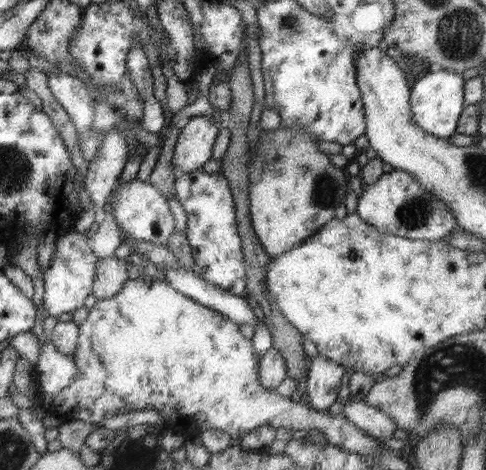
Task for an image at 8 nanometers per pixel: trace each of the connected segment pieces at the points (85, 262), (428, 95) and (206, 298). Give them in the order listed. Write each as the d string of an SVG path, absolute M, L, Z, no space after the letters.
M72 232L57 241L56 255L53 256L49 270L43 272L43 305L45 313L59 317L64 312L73 312L84 306L86 296L92 294L92 282L98 256L90 250L88 238L80 232Z
M442 68L416 79L413 83L411 102L417 124L436 137L449 139L450 136L454 136L457 133L458 118L466 105L464 85L465 80L462 75Z
M182 268L180 271L164 271L168 284L177 292L192 297L194 301L207 308L217 310L234 321L234 324L248 324L256 329L260 320L254 314L254 303L247 297L240 297L217 288L196 276L192 271Z

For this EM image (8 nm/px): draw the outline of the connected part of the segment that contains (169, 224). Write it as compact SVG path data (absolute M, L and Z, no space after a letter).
M136 178L126 181L126 183L120 182L120 185L112 191L108 203L110 206L107 204L104 206L106 212L112 208L110 212L125 236L166 247L170 236L174 233L174 218L172 218L172 212L168 208L164 194L160 190L150 186L149 182L142 182Z

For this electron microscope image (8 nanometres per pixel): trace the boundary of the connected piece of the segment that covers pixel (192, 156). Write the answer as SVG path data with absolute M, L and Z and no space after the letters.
M204 115L192 116L187 120L187 124L181 128L172 157L172 163L181 172L181 176L197 174L201 167L212 159L214 142L220 129L221 127L214 122L214 119Z

